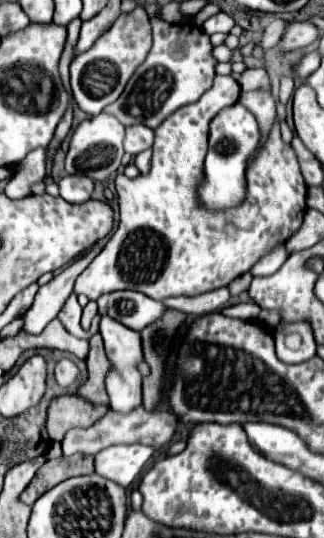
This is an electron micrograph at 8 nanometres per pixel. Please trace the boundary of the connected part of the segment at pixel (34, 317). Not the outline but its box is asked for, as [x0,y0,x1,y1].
[22,245,100,333]

